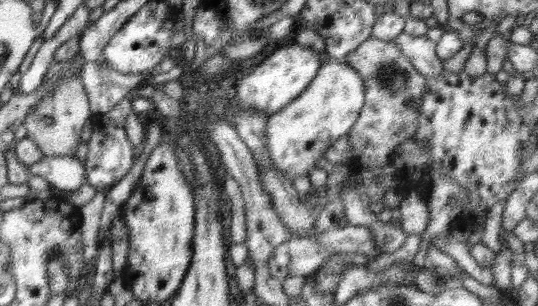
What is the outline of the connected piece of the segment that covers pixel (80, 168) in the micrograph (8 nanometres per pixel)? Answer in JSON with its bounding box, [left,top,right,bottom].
[25,155,87,192]

